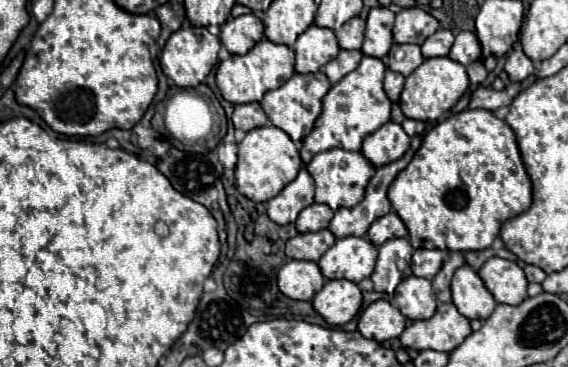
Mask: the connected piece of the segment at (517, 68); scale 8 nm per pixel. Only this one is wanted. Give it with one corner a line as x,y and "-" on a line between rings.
515,46
515,48
511,50
511,54
507,56
505,72
509,74
509,80
521,82
521,80
525,80
527,76
535,74
535,66
533,66
533,62
525,56
523,48
521,48
521,46

